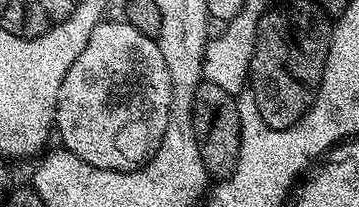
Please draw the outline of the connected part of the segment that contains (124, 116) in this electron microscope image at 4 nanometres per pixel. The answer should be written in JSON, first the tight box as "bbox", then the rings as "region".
{"bbox":[55,22,172,174],"region":[[[101,22],[90,34],[86,50],[74,58],[74,66],[66,70],[58,90],[55,131],[67,151],[82,158],[90,166],[105,168],[110,174],[123,174],[144,167],[158,150],[166,134],[172,113],[172,83],[166,58],[162,58],[159,43],[146,34],[138,34],[126,22],[108,24]]]}

